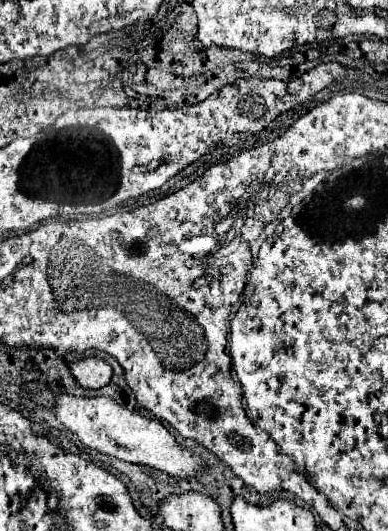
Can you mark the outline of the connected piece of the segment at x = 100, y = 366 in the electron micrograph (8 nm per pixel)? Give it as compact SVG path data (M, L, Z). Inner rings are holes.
M100 358L78 360L78 362L70 364L70 370L82 388L94 388L96 390L96 388L106 386L112 378L112 368Z

